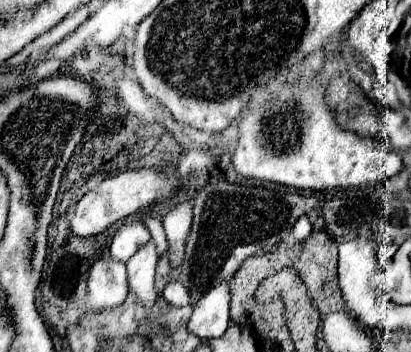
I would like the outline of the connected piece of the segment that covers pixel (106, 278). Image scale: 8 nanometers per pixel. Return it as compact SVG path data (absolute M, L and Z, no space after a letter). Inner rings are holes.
M112 258L96 260L88 272L88 292L92 310L120 306L128 296L126 264Z

